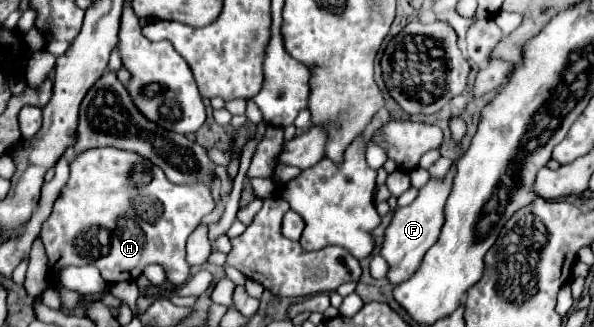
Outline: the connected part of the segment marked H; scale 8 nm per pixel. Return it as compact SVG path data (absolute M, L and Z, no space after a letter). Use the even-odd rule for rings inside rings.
M90 148L70 160L70 178L38 234L46 250L50 278L66 310L84 306L80 292L68 292L58 282L60 270L68 266L94 264L108 284L132 280L134 272L138 278L148 264L160 264L166 280L176 286L190 276L184 246L200 220L214 208L210 190L206 186L176 186L148 160L146 178L136 180L136 186L130 180L134 164L142 164L142 156L118 148ZM104 234L108 238L108 252L104 252Z

